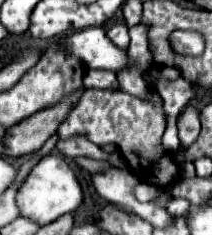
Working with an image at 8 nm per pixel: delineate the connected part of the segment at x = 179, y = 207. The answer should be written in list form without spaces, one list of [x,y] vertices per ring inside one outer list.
[[[169,199],[167,205],[165,205],[165,209],[167,209],[173,217],[185,215],[185,213],[189,211],[189,207],[191,207],[191,205],[189,205],[185,199]]]

